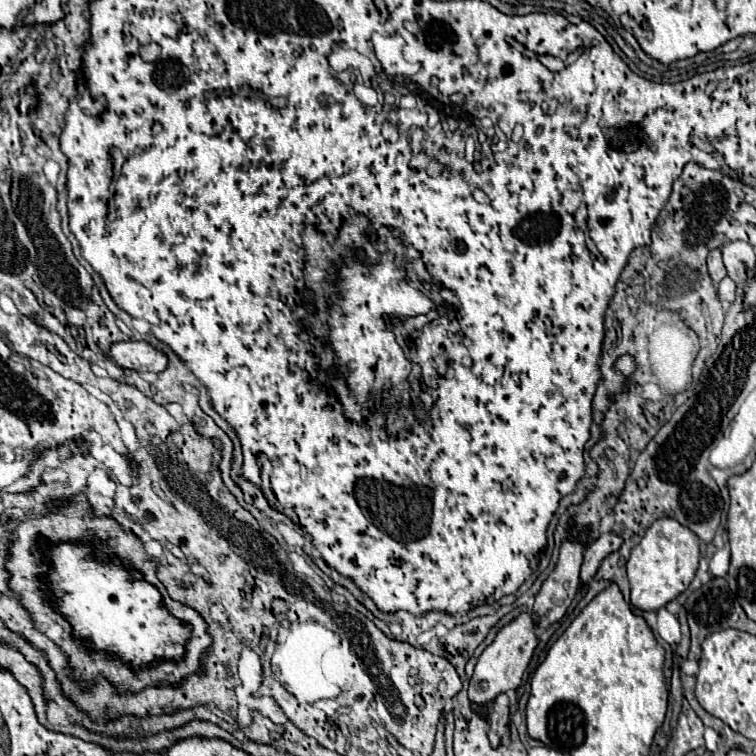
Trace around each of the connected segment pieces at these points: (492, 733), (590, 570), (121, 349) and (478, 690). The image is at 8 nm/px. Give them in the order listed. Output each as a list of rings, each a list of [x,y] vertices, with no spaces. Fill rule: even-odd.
[[[507,694],[497,696],[489,708],[489,740],[493,746],[501,742],[505,736],[505,728],[509,724],[509,698]]]
[[[605,532],[597,540],[593,540],[585,550],[585,562],[581,566],[581,582],[589,582],[595,576],[601,560],[607,554],[619,550],[619,546],[621,546],[621,536],[613,532]]]
[[[125,340],[111,346],[111,360],[121,368],[131,368],[137,372],[163,372],[169,364],[167,356],[153,348],[149,342]]]
[[[521,612],[515,620],[511,620],[509,624],[505,624],[497,632],[495,640],[479,656],[475,672],[473,672],[471,682],[469,682],[469,700],[471,700],[473,708],[483,706],[487,710],[489,704],[491,704],[491,700],[497,694],[507,692],[511,688],[517,688],[521,684],[523,672],[529,666],[529,660],[533,656],[533,650],[535,650],[537,642],[539,642],[537,640],[537,624],[535,624],[531,612]]]

